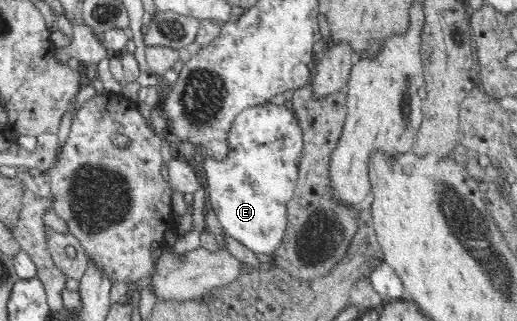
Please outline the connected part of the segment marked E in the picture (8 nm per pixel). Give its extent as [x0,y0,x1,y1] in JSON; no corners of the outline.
[203,103,304,256]

